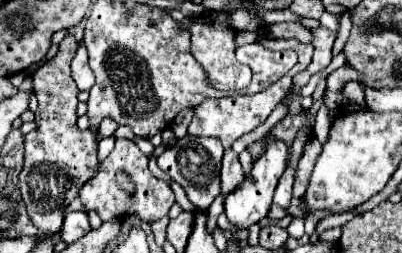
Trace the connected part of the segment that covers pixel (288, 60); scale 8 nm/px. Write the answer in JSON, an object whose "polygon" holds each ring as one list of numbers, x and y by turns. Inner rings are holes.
{"polygon":[[254,43,238,47,236,59,252,69,252,83,248,89,244,89,244,93,252,95,268,89,272,83,284,77,296,65,298,57,294,51,270,51,260,43]]}

